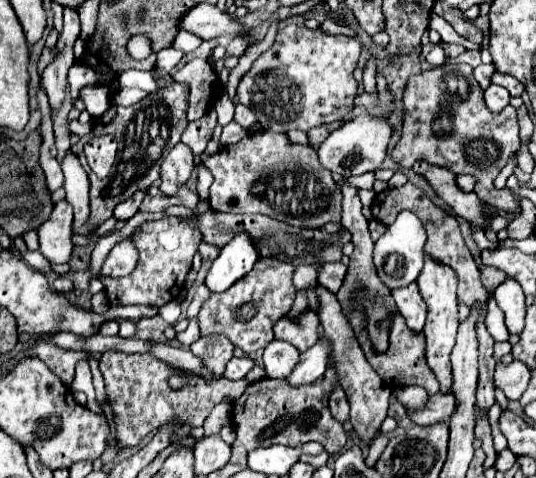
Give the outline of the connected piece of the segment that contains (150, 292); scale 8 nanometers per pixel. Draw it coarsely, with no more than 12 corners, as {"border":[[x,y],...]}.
{"border":[[144,222],[136,272],[100,278],[110,304],[164,306],[184,288],[200,230]]}

